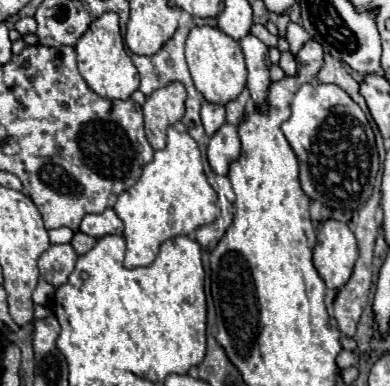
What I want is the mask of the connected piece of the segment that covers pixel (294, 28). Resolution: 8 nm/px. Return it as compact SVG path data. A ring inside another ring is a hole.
M290 22L288 30L286 30L286 40L290 44L290 52L296 56L296 52L300 52L300 48L310 40L310 36L308 36L308 32L300 24Z

